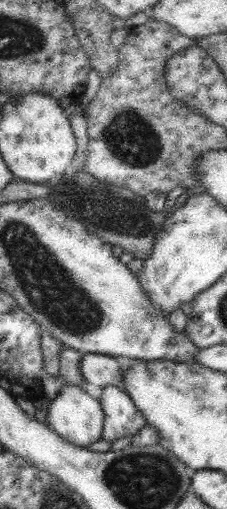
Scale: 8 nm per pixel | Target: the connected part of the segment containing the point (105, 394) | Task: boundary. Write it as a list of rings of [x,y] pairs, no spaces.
[[[105,386],[99,401],[104,412],[101,440],[114,442],[117,439],[132,439],[144,428],[145,416],[139,412],[131,396],[121,386]]]

